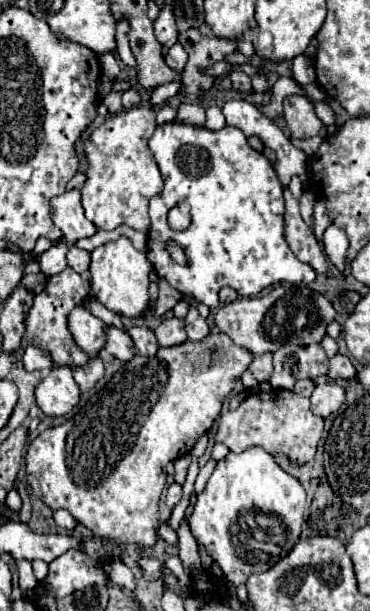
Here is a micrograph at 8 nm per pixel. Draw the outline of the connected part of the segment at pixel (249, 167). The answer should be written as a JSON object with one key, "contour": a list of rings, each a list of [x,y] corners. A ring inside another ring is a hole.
{"contour":[[[169,122],[155,128],[149,148],[157,160],[165,186],[161,194],[151,198],[149,202],[149,242],[147,242],[147,258],[153,264],[159,278],[165,278],[175,290],[183,296],[191,296],[197,302],[203,302],[209,308],[219,306],[219,290],[223,286],[231,286],[237,290],[239,296],[255,296],[263,288],[275,282],[291,282],[291,284],[311,284],[315,280],[315,270],[297,260],[291,252],[289,244],[285,242],[285,228],[283,228],[283,186],[271,166],[271,162],[257,150],[247,144],[247,138],[241,130],[233,126],[225,126],[223,130],[207,130],[203,126],[191,126],[183,122]],[[189,204],[191,206],[191,224],[187,230],[173,230],[167,222],[167,214],[171,208]],[[167,240],[175,240],[185,256],[187,264],[179,266],[173,262],[169,252],[165,250]]]}

